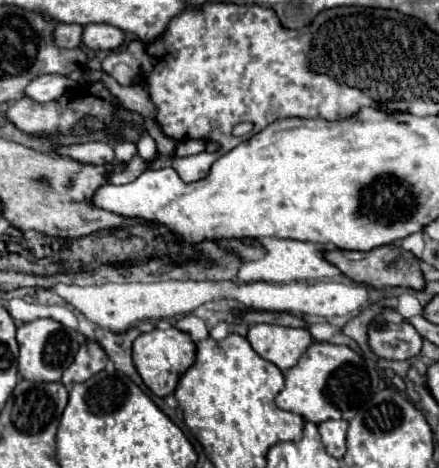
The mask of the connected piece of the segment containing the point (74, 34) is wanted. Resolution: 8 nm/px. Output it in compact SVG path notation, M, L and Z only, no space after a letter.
M56 24L54 26L54 44L58 48L78 48L82 44L82 26L80 24Z

